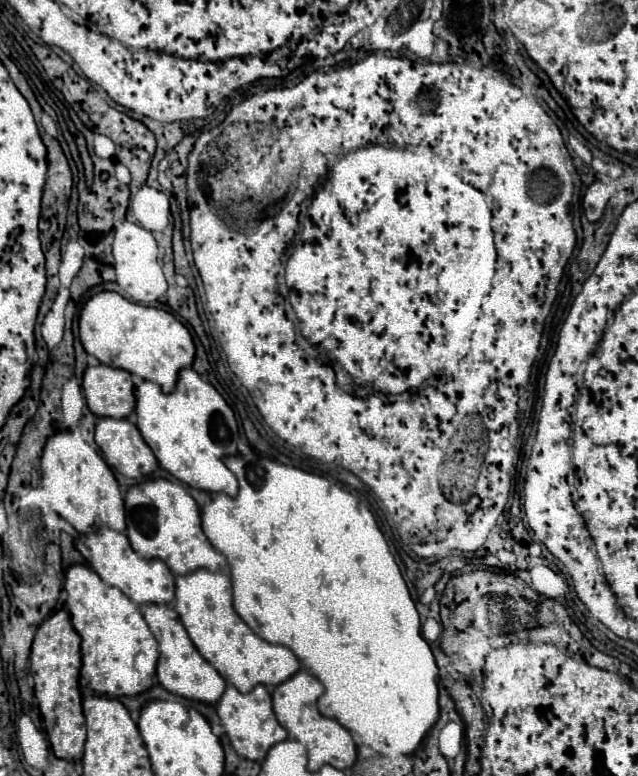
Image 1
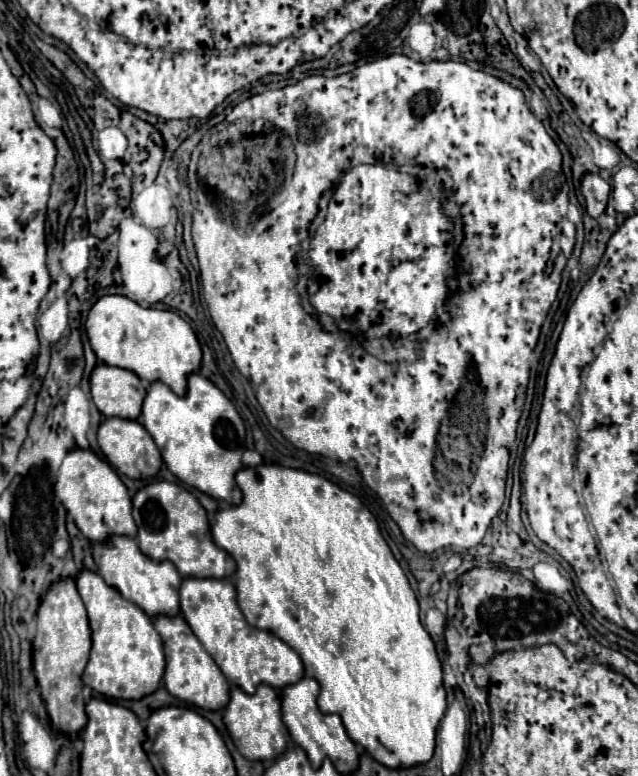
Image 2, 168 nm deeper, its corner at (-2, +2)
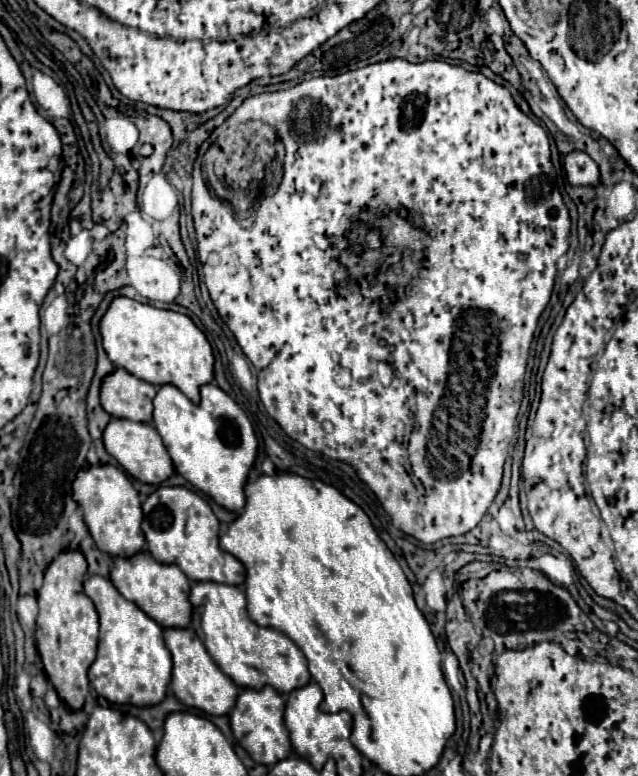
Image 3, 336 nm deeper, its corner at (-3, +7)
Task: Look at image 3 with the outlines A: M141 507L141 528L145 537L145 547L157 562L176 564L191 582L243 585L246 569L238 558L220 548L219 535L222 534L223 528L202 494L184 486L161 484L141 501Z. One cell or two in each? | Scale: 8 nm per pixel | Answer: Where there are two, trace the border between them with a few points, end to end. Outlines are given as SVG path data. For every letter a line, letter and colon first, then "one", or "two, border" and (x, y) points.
A: one

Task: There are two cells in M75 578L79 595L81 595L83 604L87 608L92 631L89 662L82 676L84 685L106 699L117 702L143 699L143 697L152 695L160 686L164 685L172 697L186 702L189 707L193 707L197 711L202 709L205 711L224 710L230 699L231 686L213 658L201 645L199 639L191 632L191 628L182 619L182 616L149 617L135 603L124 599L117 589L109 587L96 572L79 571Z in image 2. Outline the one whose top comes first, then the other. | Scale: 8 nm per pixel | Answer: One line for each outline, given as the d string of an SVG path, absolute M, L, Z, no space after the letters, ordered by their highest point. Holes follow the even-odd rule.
M79 571L75 578L92 631L89 662L82 676L84 685L117 702L143 699L155 693L163 685L166 660L162 639L152 618L135 603L124 599L117 589L109 587L96 572Z
M180 615L176 617L159 616L152 620L164 646L166 667L162 684L169 694L186 702L189 707L197 711L202 709L205 711L224 710L230 699L231 686L199 639L191 632L187 622Z

